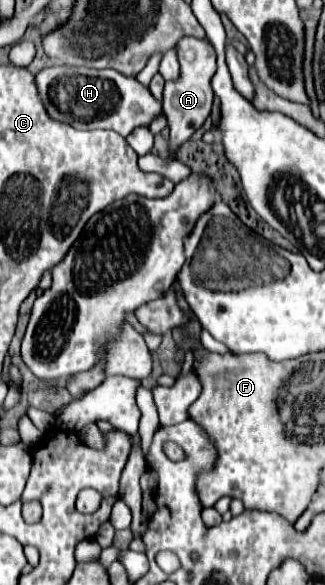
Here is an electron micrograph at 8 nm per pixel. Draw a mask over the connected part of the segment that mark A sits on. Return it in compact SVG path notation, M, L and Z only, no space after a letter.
M183 38L179 42L179 78L165 82L165 94L163 94L163 110L169 118L171 128L171 150L175 146L181 146L185 140L191 138L191 134L207 120L213 106L213 90L211 90L211 78L215 74L215 50L207 40L197 38Z

